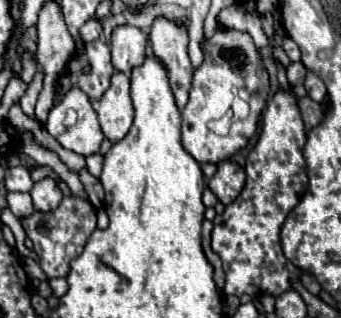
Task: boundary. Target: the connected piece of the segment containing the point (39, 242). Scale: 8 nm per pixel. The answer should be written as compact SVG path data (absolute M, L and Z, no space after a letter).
M69 195L69 197L63 197L61 205L55 211L49 211L49 213L35 211L31 217L21 219L21 225L27 233L27 237L35 245L33 249L39 257L41 269L51 279L51 277L65 277L69 273L69 261L75 259L83 251L87 237L97 227L97 215L95 215L93 205L87 199L81 199L77 195Z

